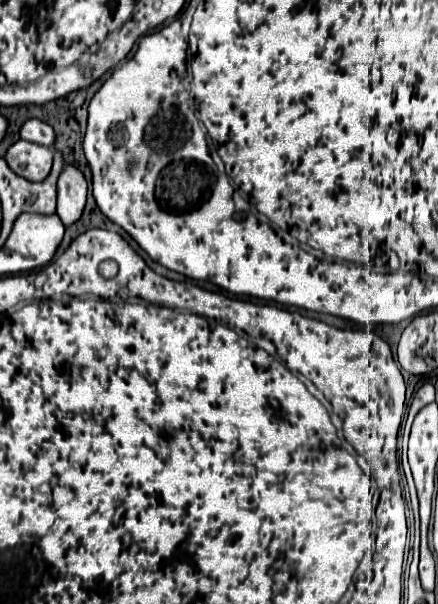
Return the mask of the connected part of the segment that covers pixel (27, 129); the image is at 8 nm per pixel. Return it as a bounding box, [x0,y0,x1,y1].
[20,119,54,147]

